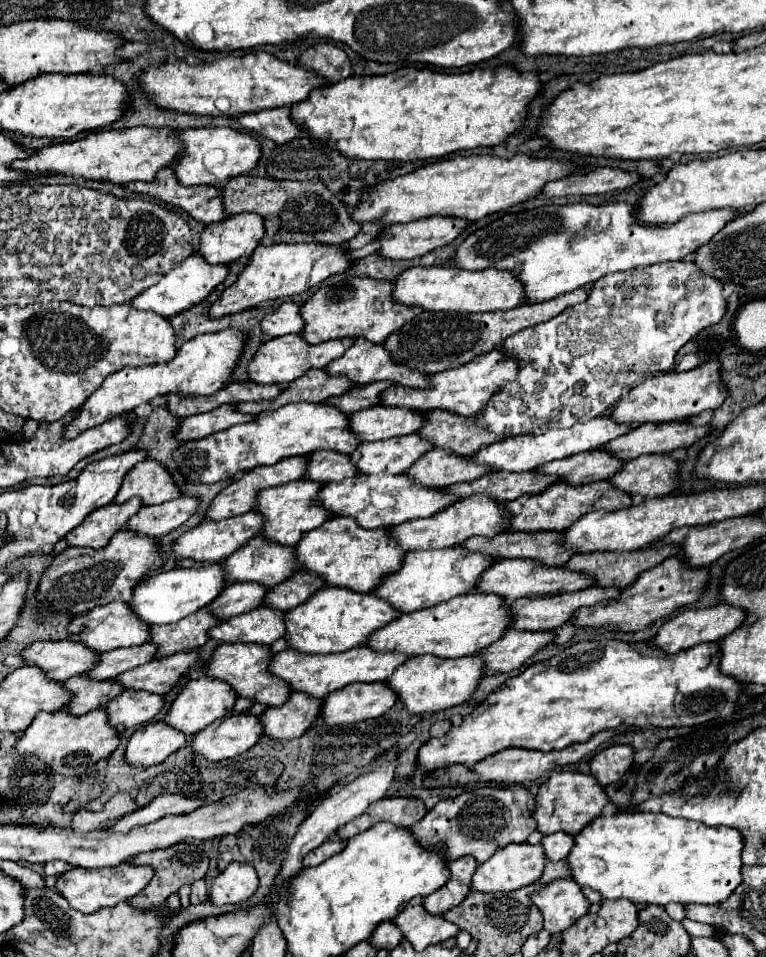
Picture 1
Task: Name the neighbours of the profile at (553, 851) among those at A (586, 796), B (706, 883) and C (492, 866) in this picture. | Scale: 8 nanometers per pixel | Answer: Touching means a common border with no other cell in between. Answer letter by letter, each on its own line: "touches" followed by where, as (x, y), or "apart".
A: touches (560, 831)
B: touches (572, 848)
C: touches (543, 851)

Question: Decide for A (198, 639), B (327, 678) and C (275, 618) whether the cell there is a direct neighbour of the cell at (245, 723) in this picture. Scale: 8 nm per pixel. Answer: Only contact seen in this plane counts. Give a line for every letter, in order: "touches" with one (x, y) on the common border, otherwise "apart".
A: apart
B: apart
C: apart

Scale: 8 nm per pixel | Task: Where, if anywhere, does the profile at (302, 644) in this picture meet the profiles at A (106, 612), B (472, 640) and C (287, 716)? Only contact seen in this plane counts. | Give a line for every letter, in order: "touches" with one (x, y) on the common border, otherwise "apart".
A: apart
B: touches (380, 627)
C: apart

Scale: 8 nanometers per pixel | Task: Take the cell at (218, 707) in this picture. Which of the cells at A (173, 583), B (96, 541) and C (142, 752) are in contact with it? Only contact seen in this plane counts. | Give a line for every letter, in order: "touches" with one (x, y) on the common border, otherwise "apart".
A: apart
B: apart
C: touches (174, 727)

